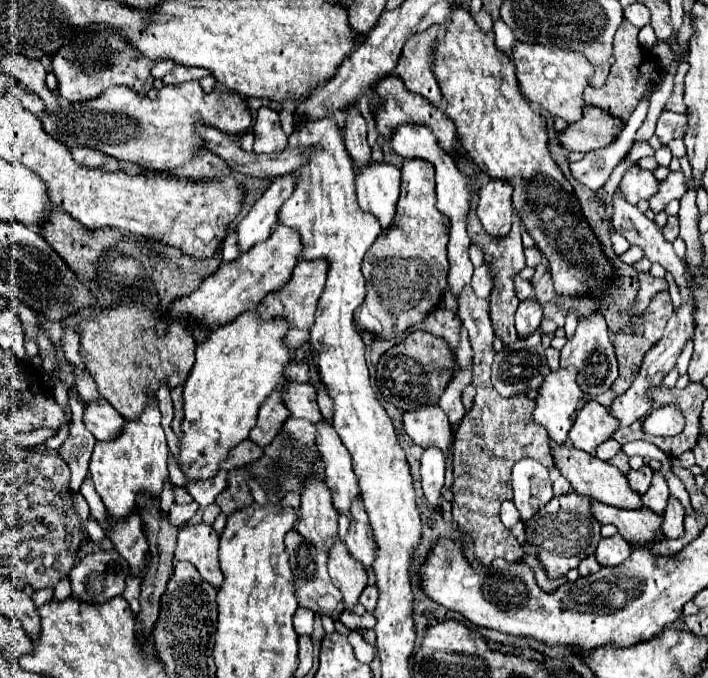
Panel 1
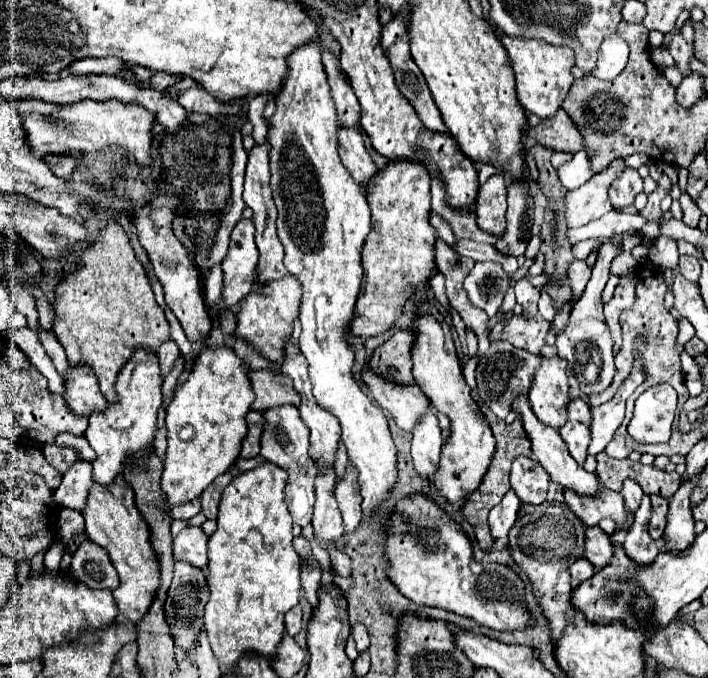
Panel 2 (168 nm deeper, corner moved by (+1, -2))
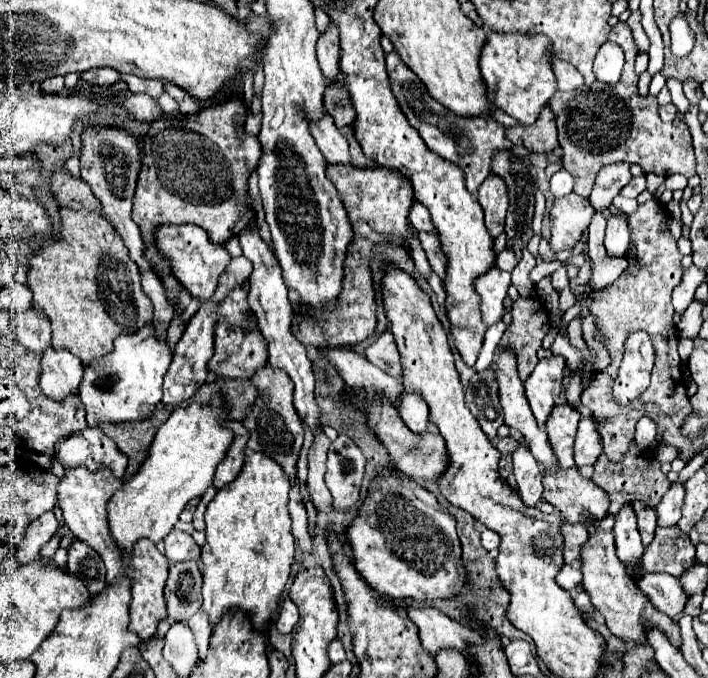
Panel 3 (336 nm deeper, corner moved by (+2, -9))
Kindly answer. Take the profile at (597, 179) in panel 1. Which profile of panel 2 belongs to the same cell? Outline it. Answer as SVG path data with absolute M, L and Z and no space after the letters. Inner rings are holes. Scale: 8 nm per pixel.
M585 150L577 152L573 156L573 160L565 162L559 170L559 180L567 190L575 190L579 186L583 186L587 180L591 180L595 176L595 172L591 172L591 158Z

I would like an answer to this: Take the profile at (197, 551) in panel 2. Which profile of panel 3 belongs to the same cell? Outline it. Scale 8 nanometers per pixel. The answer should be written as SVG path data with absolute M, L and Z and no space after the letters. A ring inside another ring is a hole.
M172 529L168 537L164 539L166 543L166 557L168 561L198 561L200 559L200 547L196 541L182 531Z

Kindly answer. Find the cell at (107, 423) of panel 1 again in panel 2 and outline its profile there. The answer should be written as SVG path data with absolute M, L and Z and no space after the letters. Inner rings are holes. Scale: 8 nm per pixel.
M87 366L71 368L71 378L65 380L65 384L67 392L63 398L67 400L67 406L73 414L89 418L91 410L103 410L103 406L107 406L95 374Z

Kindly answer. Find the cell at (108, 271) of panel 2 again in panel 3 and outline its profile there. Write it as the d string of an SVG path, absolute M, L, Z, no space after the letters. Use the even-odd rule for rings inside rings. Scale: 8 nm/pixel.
M60 169L60 171L52 171L50 191L52 191L54 199L56 199L58 205L60 205L62 231L60 231L60 237L58 237L58 239L54 239L50 245L38 249L38 251L34 253L34 257L30 259L30 267L28 267L28 287L30 287L32 293L34 293L32 305L34 305L34 309L44 311L46 317L50 319L50 323L52 323L52 345L54 345L54 349L68 349L70 353L74 353L76 357L80 357L82 363L90 363L92 359L110 353L112 341L114 341L120 333L134 333L134 331L138 331L142 325L148 325L148 323L152 321L152 301L144 295L144 291L142 291L142 287L140 287L140 273L138 273L138 267L134 265L134 261L130 261L130 257L128 257L128 253L126 253L126 245L122 245L122 239L118 237L118 233L116 233L116 231L112 229L112 225L100 215L100 201L92 195L90 185L86 185L82 179L72 177L68 171Z

